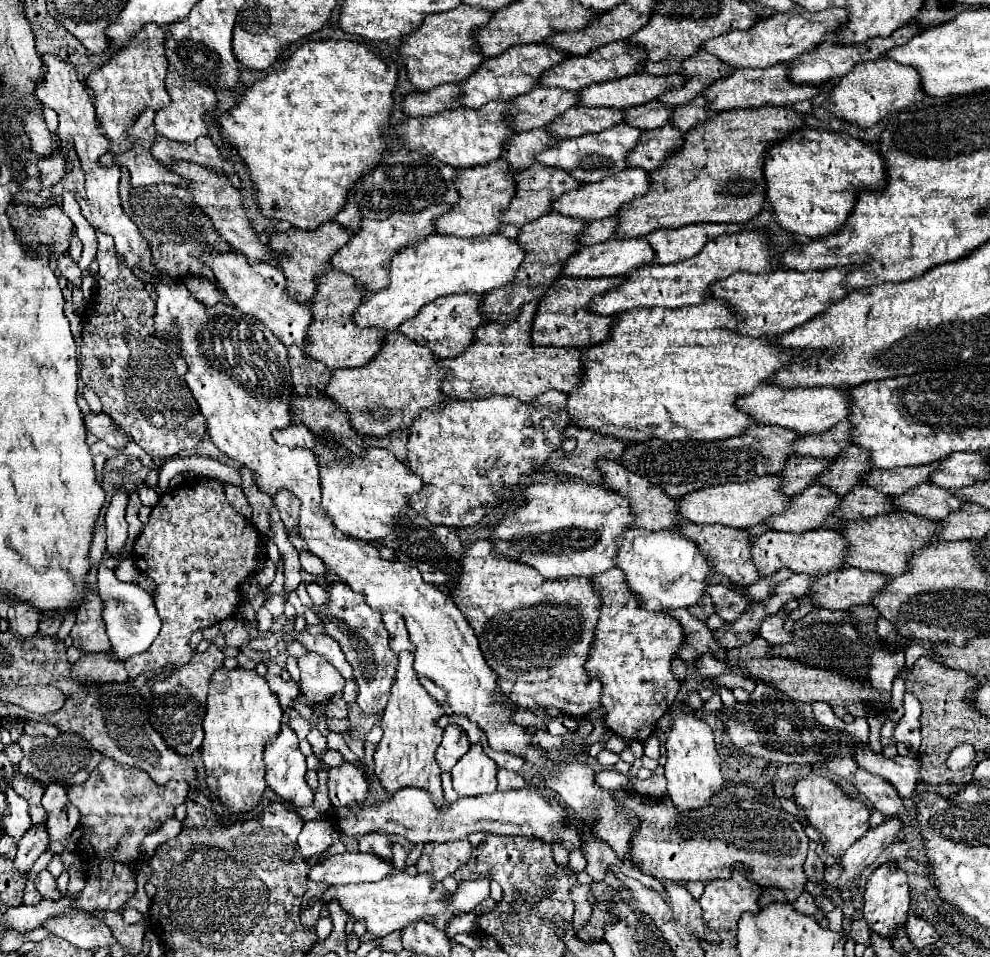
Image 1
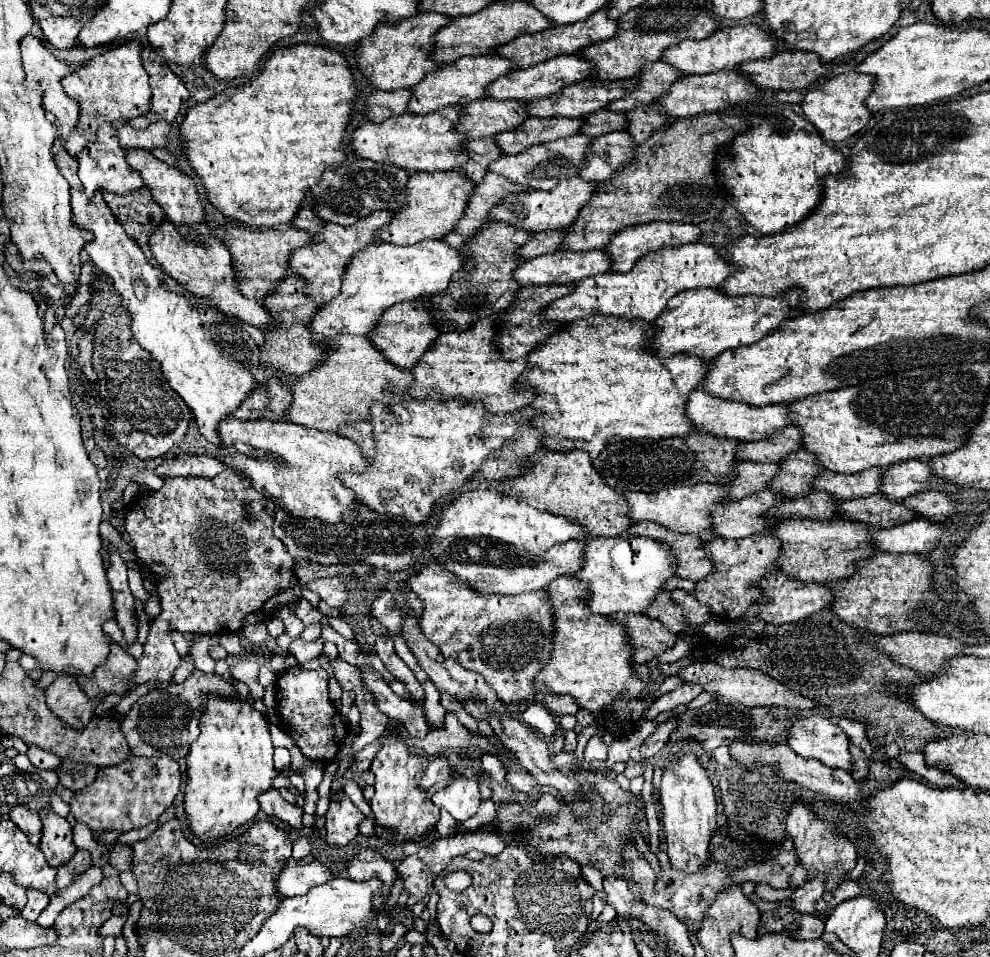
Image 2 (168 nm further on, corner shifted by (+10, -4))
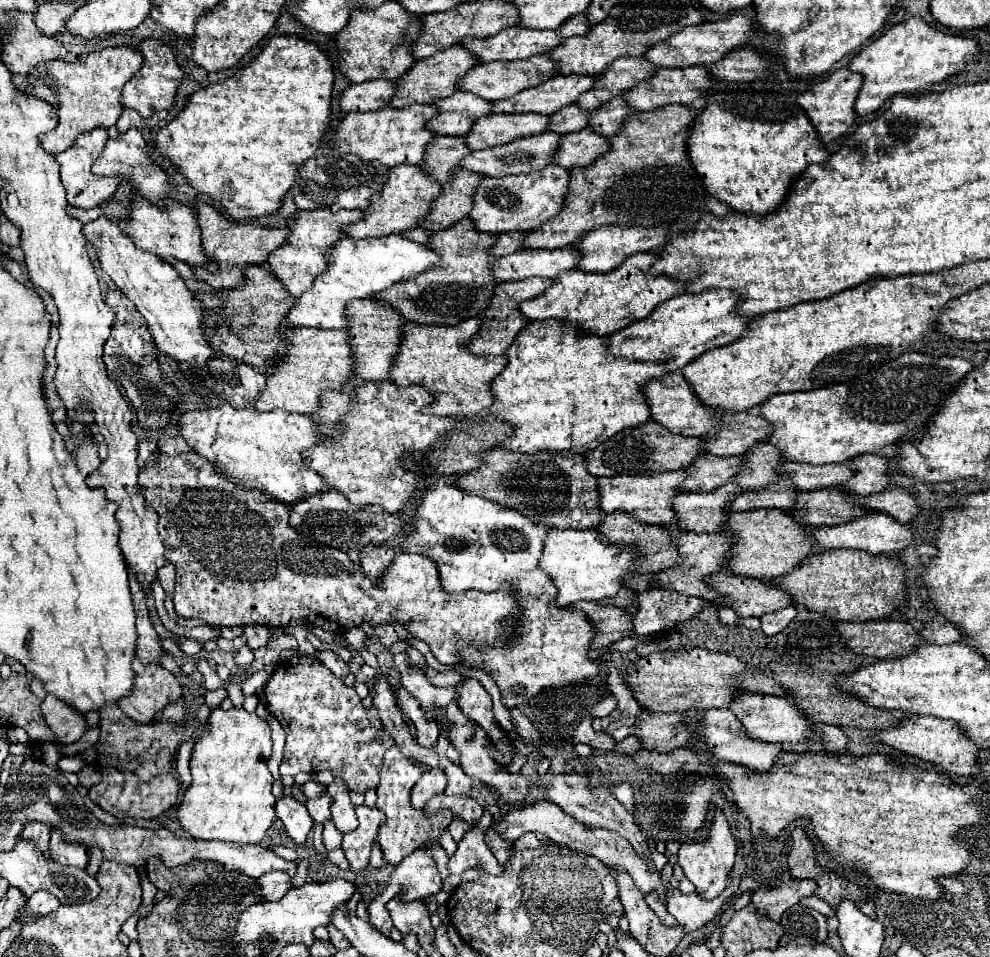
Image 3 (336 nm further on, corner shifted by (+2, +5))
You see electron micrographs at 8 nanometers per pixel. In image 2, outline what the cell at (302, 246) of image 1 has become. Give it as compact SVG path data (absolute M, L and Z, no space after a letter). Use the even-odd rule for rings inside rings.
M226 225L222 243L228 247L232 255L232 263L236 269L236 281L238 281L238 291L248 297L262 301L264 295L278 283L280 277L288 271L288 253L296 247L308 245L310 243L310 233L296 229L296 227L286 227L282 231L272 231L272 229L248 229L248 227L238 227L238 225Z

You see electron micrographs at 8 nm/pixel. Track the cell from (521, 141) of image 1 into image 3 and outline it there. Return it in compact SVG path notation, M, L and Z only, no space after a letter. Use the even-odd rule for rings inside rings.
M438 136L430 146L428 158L422 168L444 182L446 178L450 178L452 170L460 168L460 162L466 158L466 154L472 154L472 150L468 150L464 136Z

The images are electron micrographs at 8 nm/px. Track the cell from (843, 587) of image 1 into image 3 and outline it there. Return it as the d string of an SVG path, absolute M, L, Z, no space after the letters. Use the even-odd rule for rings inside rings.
M714 574L708 578L708 584L714 586L718 594L728 596L728 606L736 610L738 616L764 616L770 612L778 612L790 604L794 598L780 590L780 586L734 574Z

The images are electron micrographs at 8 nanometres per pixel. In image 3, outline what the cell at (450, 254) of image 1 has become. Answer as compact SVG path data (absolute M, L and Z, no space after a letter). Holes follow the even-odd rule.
M404 236L384 238L342 238L328 250L328 270L320 274L314 286L298 298L298 304L290 310L290 326L314 326L314 328L346 328L348 326L348 302L354 298L370 298L400 280L414 278L440 264L440 254L426 244L418 244Z

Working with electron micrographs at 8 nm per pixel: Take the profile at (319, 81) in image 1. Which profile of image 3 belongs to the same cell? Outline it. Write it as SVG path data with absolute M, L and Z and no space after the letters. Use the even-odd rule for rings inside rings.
M274 36L260 52L258 58L254 58L246 68L238 70L234 76L226 78L224 82L216 82L210 84L202 90L198 90L196 94L192 94L192 98L188 100L184 112L174 118L170 124L166 124L164 128L160 128L158 136L156 136L156 150L166 154L178 168L180 172L188 178L188 182L192 182L192 186L198 192L208 194L212 200L216 200L218 204L222 204L230 216L234 220L246 220L246 218L260 218L260 216L268 216L274 214L282 208L282 202L288 194L288 190L294 184L296 178L296 170L300 168L302 162L306 162L316 152L322 148L324 144L324 136L330 132L330 114L332 114L332 88L334 88L334 68L332 68L332 60L314 44L314 42L306 42L298 36Z

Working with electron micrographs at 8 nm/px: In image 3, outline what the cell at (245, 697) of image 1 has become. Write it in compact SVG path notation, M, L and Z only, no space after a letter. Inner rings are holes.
M214 708L208 718L208 732L192 748L190 772L192 784L184 794L184 800L178 808L178 820L186 832L197 840L240 842L240 844L259 843L266 830L270 828L274 814L274 794L272 794L272 774L268 770L268 760L272 756L272 738L270 726L260 716L246 712L244 708Z

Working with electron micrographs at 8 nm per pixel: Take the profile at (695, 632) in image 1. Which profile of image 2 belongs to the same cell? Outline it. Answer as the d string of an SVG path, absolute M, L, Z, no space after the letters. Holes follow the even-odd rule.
M608 615L608 619L624 623L628 631L628 641L632 645L630 659L634 663L648 663L658 653L666 651L676 643L676 633L670 633L660 621L648 619L644 615Z

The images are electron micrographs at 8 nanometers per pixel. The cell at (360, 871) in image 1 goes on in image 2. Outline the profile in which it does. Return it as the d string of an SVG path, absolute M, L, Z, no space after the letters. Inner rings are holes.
M312 861L308 865L296 865L296 867L284 867L276 879L276 893L280 897L296 897L308 893L312 887L328 883L336 875L318 861Z

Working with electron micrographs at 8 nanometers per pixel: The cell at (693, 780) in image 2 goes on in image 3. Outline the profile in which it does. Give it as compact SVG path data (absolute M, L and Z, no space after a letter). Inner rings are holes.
M714 810L712 826L708 828L708 838L704 842L684 842L678 852L678 864L682 866L686 878L696 886L696 894L704 900L714 900L726 888L726 878L734 866L734 856L736 856L736 842L730 834L726 816L720 810Z

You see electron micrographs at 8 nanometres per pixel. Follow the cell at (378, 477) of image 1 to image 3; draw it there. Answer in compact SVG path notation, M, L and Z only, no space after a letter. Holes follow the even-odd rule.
M222 404L218 408L186 412L180 418L180 434L222 474L236 478L244 488L260 488L284 504L296 504L306 494L312 496L328 490L320 474L304 466L304 450L324 440L310 414L290 414L284 410L256 412L251 407L234 409Z

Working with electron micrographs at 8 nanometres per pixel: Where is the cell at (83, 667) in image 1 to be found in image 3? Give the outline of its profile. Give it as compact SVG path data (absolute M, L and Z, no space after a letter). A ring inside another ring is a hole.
M48 694L42 702L42 714L56 734L56 738L64 744L72 744L82 738L82 734L88 730L86 716L78 710L72 710L66 702L60 702L54 694Z

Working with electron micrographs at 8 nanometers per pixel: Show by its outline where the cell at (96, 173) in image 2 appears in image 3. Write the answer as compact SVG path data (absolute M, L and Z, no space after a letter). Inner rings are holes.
M96 128L88 134L80 134L76 144L72 148L68 148L66 152L56 154L56 160L60 162L60 174L62 174L62 184L66 188L66 198L70 206L78 206L78 208L96 208L100 206L104 200L108 200L114 192L116 186L124 180L120 176L94 176L92 174L92 164L96 162L96 158L100 156L100 150L104 148L104 142L108 142L108 128Z

